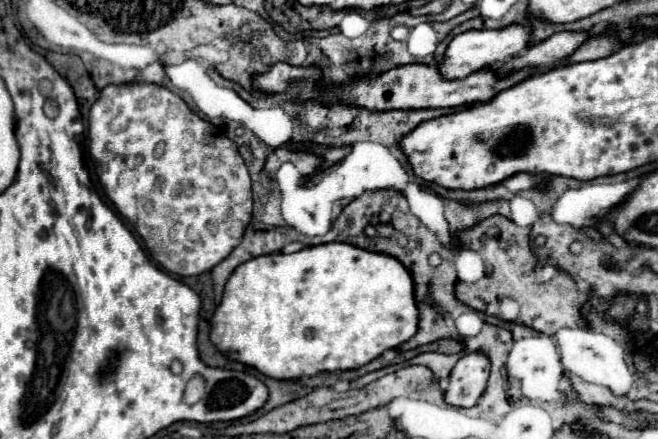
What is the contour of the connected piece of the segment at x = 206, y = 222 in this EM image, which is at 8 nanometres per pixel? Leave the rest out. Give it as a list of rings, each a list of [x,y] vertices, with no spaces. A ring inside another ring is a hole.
[[[137,83],[137,85],[107,85],[99,99],[93,103],[91,113],[89,113],[89,153],[95,161],[95,171],[99,177],[99,183],[103,185],[107,197],[113,201],[113,205],[117,207],[117,211],[135,227],[135,231],[143,237],[151,257],[155,261],[159,261],[165,269],[169,269],[175,275],[181,277],[189,277],[189,275],[199,275],[209,271],[211,267],[215,267],[217,263],[221,263],[239,243],[241,237],[245,233],[245,227],[251,219],[251,209],[253,209],[253,199],[251,199],[251,179],[249,179],[249,171],[237,151],[237,145],[225,137],[223,131],[219,131],[215,125],[211,125],[209,121],[203,121],[195,111],[189,109],[189,105],[175,95],[173,91],[169,91],[167,87],[161,85],[153,85],[153,83]],[[159,141],[165,141],[165,153],[161,157],[153,155],[153,149]]]

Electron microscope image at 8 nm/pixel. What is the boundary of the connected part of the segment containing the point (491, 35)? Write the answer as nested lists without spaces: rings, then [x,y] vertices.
[[[509,25],[499,31],[483,29],[483,31],[461,33],[461,35],[453,37],[449,47],[445,49],[445,57],[437,63],[437,69],[443,79],[463,79],[479,69],[499,65],[499,63],[523,53],[529,47],[529,37],[531,37],[531,29],[527,29],[523,25]]]

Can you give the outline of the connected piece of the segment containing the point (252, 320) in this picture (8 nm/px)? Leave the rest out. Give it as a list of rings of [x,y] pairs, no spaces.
[[[325,243],[325,245],[305,247],[305,249],[301,249],[297,253],[289,253],[289,255],[285,255],[285,253],[259,255],[259,257],[253,257],[253,259],[241,263],[229,277],[229,281],[223,289],[221,303],[211,317],[209,339],[227,359],[243,363],[247,367],[253,367],[271,379],[303,379],[303,377],[313,377],[317,373],[333,373],[333,371],[347,371],[347,369],[363,367],[365,363],[379,357],[383,351],[395,349],[397,345],[409,341],[415,335],[415,331],[417,331],[417,305],[415,305],[415,297],[413,297],[413,279],[411,279],[409,271],[395,257],[371,253],[371,251],[353,247],[349,243]]]

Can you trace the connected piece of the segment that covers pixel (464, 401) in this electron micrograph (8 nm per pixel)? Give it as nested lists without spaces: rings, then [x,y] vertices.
[[[471,353],[457,361],[449,375],[449,387],[445,389],[445,403],[473,407],[487,383],[489,359],[483,353]]]

